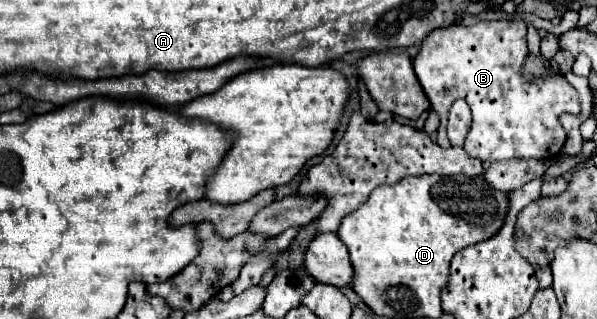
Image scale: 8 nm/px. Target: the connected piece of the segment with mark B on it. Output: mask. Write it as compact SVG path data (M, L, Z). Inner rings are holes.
M519 20L519 22L489 22L489 24L487 24L487 22L479 22L479 24L475 24L475 26L453 24L453 26L449 26L449 28L439 28L437 32L431 32L431 36L427 36L427 40L423 42L423 46L421 46L417 58L413 60L413 68L415 68L415 74L417 74L417 78L419 78L419 82L421 82L421 86L423 86L425 96L431 100L431 110L435 110L435 112L439 114L441 124L439 124L439 130L437 130L437 144L439 144L441 148L449 148L449 146L451 146L451 142L447 140L447 134L445 134L445 122L447 122L447 114L449 114L451 102L463 98L469 105L469 108L471 108L471 114L473 114L471 130L467 132L465 142L463 142L465 152L467 152L469 156L473 156L473 158L477 158L477 160L495 162L495 160L509 160L509 158L517 158L517 160L551 160L551 158L555 158L555 156L561 154L563 144L565 144L565 140L567 140L567 134L565 134L563 126L559 124L559 116L565 114L565 112L569 112L569 114L579 114L579 112L581 112L579 94L577 94L577 90L575 90L563 76L557 76L557 78L553 78L553 80L541 80L541 82L527 82L527 80L521 78L521 66L523 66L523 62L525 62L525 58L527 58L527 38L525 38L525 36L527 36L527 26L525 26L521 20Z

